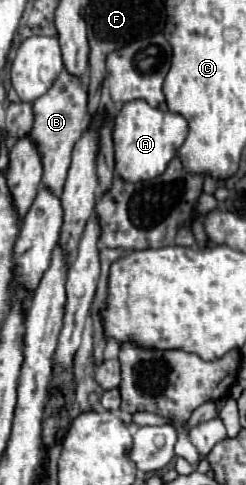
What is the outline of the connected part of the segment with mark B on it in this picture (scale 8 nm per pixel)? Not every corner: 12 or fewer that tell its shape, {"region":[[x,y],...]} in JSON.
{"region":[[60,72],[32,102],[42,186],[62,194],[90,124],[82,80]]}

